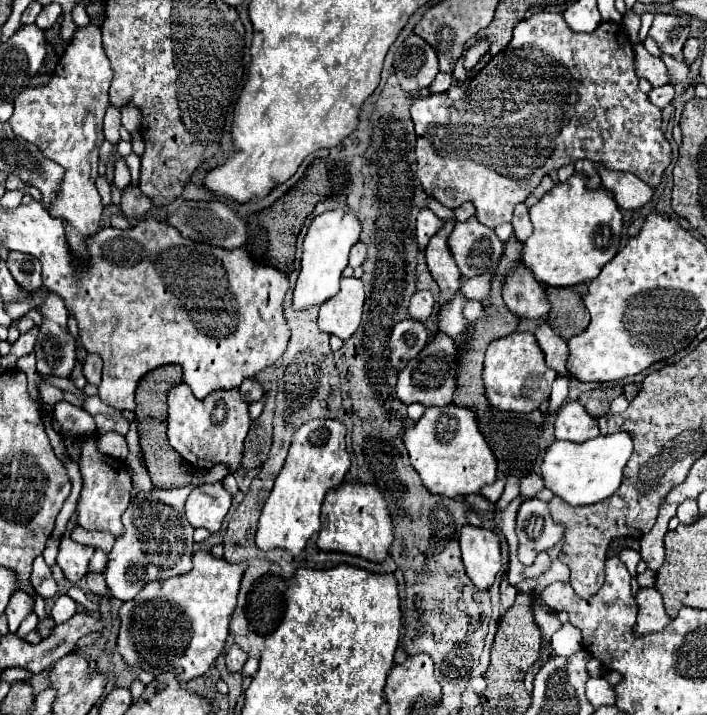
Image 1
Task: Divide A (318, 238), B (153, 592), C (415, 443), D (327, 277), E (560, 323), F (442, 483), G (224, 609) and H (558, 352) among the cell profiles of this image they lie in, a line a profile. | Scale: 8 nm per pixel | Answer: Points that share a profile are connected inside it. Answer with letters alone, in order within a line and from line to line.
A D
B G
C F
E
H

